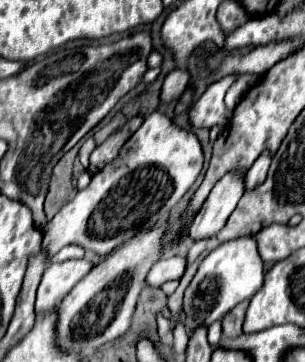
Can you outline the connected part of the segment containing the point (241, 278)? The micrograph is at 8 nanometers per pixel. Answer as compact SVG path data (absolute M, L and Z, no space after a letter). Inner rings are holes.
M253 236L237 238L223 242L203 260L197 274L193 276L191 284L185 290L183 298L183 322L187 334L191 336L193 330L201 326L211 326L213 322L221 320L229 310L233 310L239 302L249 300L263 284L263 260L257 250L257 242Z

